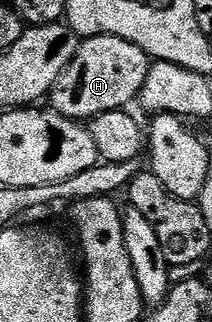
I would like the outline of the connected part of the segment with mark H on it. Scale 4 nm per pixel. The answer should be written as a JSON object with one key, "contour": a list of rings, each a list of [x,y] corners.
{"contour":[[[89,35],[81,42],[72,64],[66,68],[62,77],[58,77],[58,81],[52,86],[50,92],[51,110],[65,115],[68,119],[91,121],[102,113],[127,108],[129,106],[127,103],[137,102],[140,91],[146,85],[149,66],[148,54],[142,49],[138,49],[138,45],[113,35]]]}

